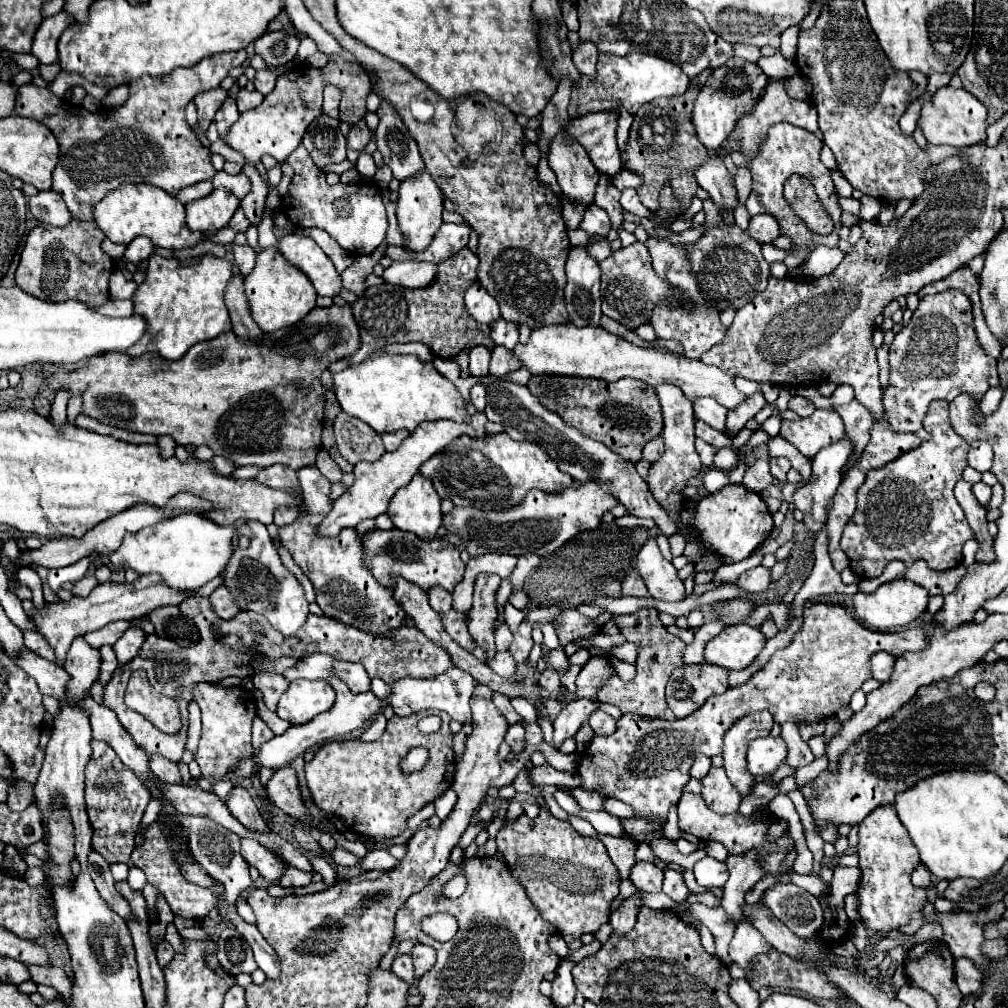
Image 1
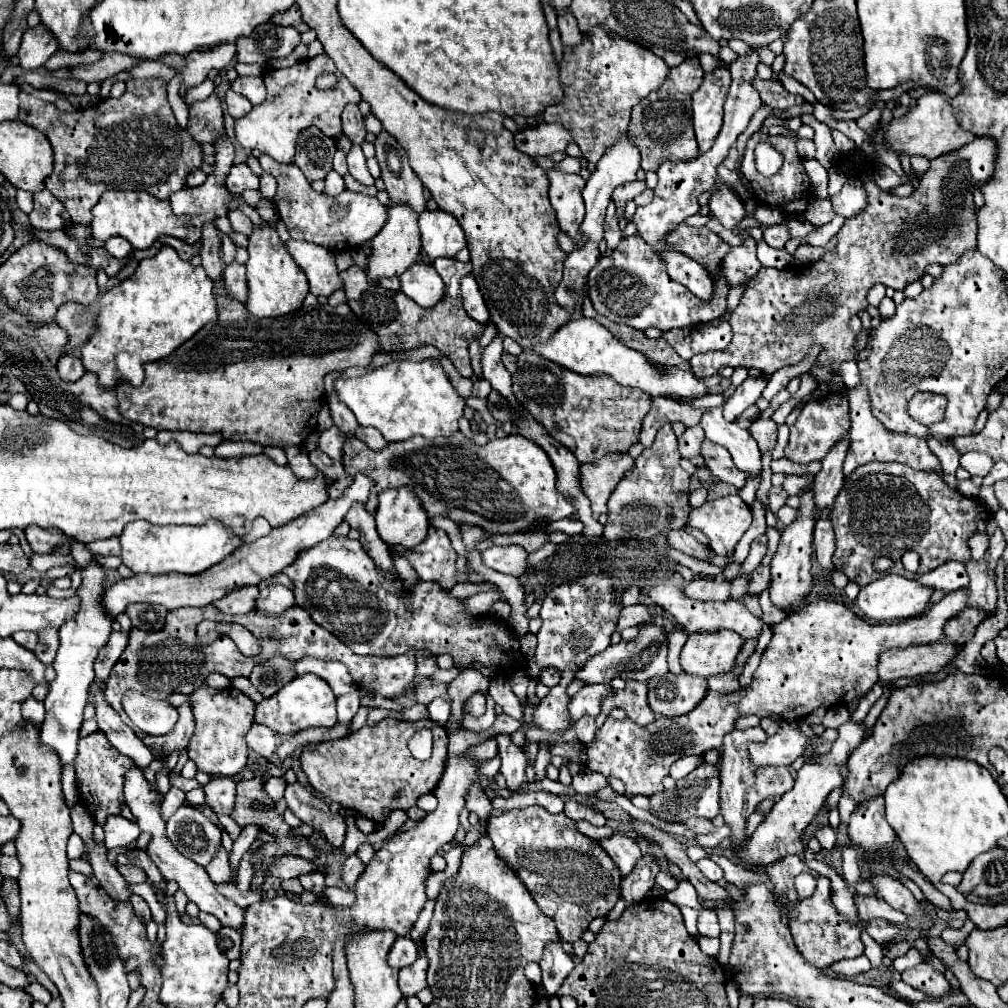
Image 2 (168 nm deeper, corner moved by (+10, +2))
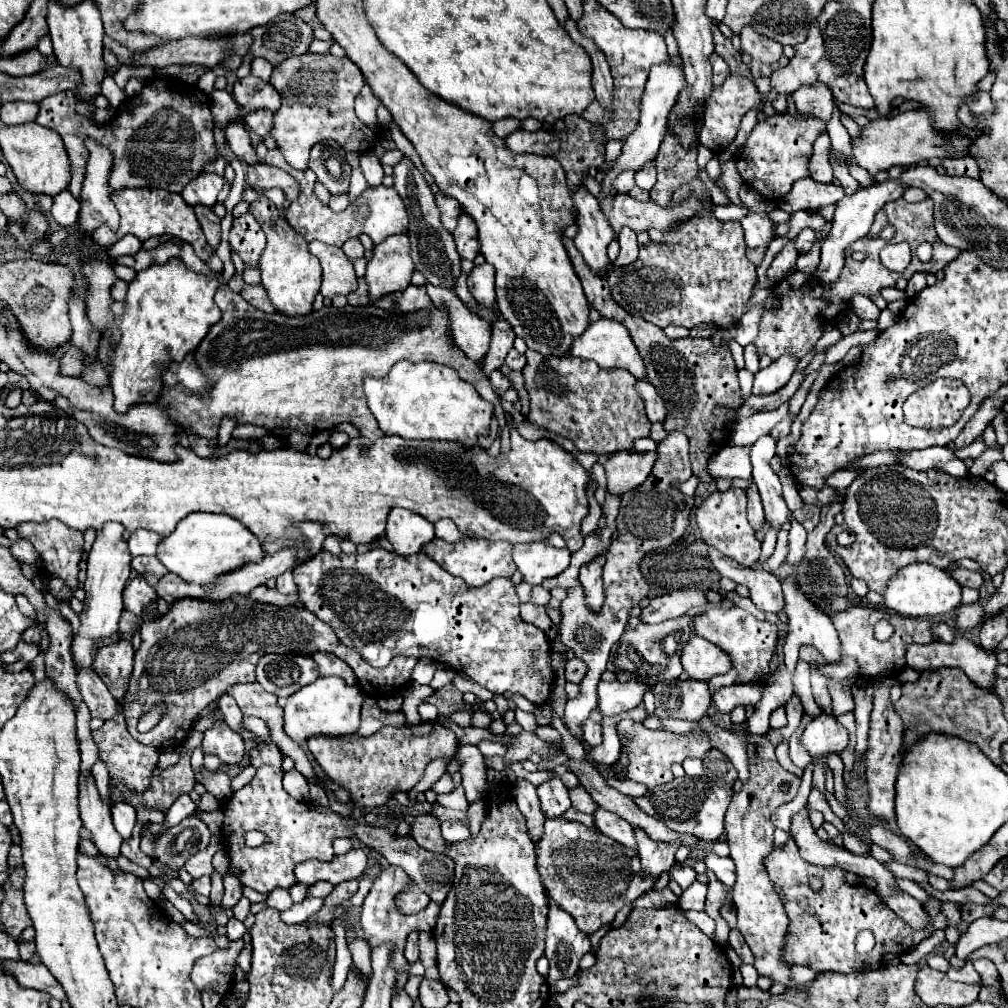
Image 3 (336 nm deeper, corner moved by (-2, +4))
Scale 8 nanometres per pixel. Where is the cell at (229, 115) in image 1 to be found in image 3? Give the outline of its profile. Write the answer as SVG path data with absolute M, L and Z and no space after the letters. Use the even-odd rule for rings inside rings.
M202 172L192 183L188 183L182 191L182 197L188 205L204 205L214 207L218 201L218 193L222 191L225 179L214 173Z

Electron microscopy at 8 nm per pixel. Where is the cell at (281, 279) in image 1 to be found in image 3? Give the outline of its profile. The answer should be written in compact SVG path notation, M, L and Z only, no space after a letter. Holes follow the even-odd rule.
M260 197L258 201L250 203L250 213L260 221L268 243L264 253L260 255L260 273L262 273L262 285L268 291L268 297L278 313L284 313L288 317L294 315L306 315L312 311L314 297L320 291L320 263L314 259L314 255L308 251L308 243L288 225L284 217L278 215L276 207L268 197Z

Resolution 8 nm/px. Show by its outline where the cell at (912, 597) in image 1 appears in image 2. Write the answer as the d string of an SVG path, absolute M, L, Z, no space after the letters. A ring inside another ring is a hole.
M888 573L882 579L872 581L870 585L860 589L860 595L856 599L856 605L862 613L862 617L870 623L896 623L902 619L910 619L910 617L918 617L926 611L930 597L932 597L934 589L928 585L922 585L914 579L906 579L902 575L894 575Z

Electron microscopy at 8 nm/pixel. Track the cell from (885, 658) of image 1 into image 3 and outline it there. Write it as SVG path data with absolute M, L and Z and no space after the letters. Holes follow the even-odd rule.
M956 635L952 643L944 641L932 641L928 645L912 645L906 649L906 665L916 671L928 671L928 669L940 669L940 667L958 667L966 671L970 681L974 681L982 689L992 689L994 679L996 679L996 655L988 653L984 647L976 645L974 641L966 639L964 635Z

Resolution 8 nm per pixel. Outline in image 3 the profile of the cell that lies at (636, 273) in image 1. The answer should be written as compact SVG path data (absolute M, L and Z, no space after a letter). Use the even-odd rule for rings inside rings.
M704 213L688 219L674 227L674 231L664 231L664 241L648 241L640 245L640 257L626 265L614 267L608 277L612 299L620 303L624 311L634 317L642 317L648 323L664 329L668 325L696 327L700 323L714 323L716 327L734 327L744 315L744 305L750 299L752 287L756 285L756 267L746 259L744 231L738 221L718 221L712 213Z

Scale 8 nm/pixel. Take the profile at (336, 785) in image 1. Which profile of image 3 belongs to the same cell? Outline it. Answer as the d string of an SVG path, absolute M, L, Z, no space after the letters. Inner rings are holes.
M422 721L418 725L404 727L382 727L370 737L328 737L316 735L308 739L310 753L324 769L324 773L350 793L350 799L364 807L382 807L394 793L408 793L424 775L428 761L432 759L452 759L458 751L458 739L452 729L438 721Z

